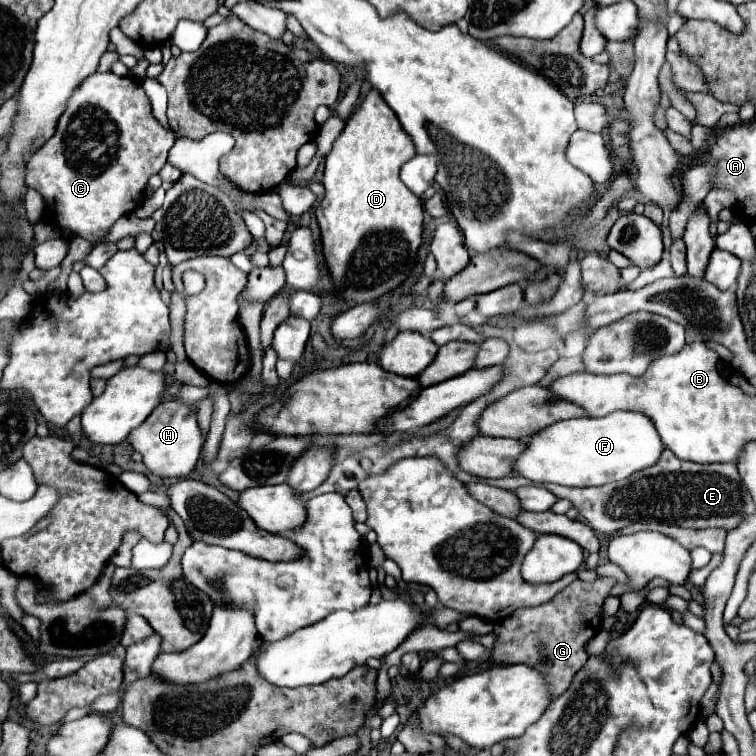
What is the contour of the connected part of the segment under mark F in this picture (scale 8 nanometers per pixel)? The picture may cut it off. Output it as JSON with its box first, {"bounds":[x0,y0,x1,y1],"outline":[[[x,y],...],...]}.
{"bounds":[513,411,663,483],"outline":[[[615,411],[601,419],[577,417],[557,421],[535,435],[523,439],[525,453],[521,453],[513,465],[513,471],[525,479],[555,479],[569,483],[609,483],[629,477],[653,465],[663,443],[653,429],[653,423],[641,413]]]}

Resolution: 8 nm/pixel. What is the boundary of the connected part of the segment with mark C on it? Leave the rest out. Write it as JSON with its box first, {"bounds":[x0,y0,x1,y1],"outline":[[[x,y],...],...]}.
{"bounds":[25,71,175,243],"outline":[[[97,71],[75,89],[59,117],[55,135],[29,159],[25,183],[45,197],[55,225],[69,227],[89,243],[97,243],[109,235],[119,217],[131,213],[141,203],[143,187],[153,173],[161,171],[173,143],[175,133],[161,127],[151,115],[149,97],[137,79]]]}

